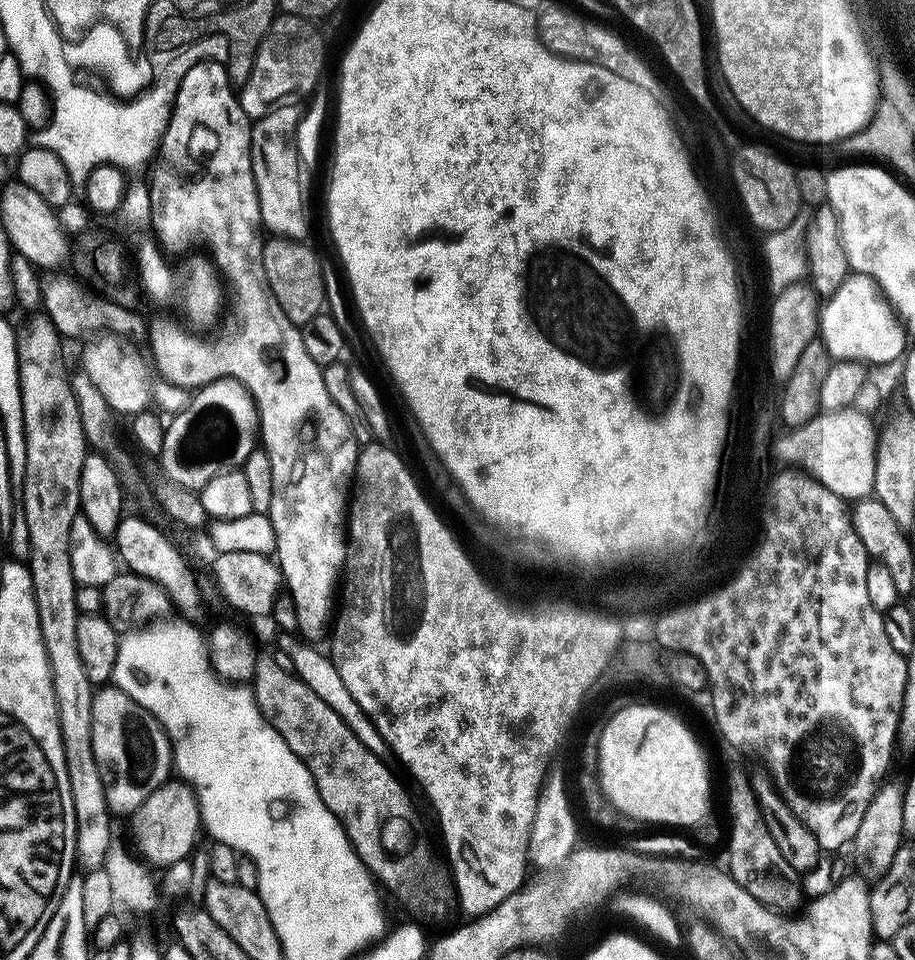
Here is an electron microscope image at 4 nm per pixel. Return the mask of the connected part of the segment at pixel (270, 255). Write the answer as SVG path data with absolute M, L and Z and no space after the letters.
M268 238L264 240L262 250L262 266L266 270L266 282L272 291L272 297L276 300L276 307L290 318L290 322L297 326L302 326L310 322L320 312L325 311L324 305L324 272L320 269L320 260L316 257L316 252L312 248L307 248L307 243L287 238Z

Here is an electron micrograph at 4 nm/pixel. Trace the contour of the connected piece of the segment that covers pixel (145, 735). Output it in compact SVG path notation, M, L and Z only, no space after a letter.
M100 686L93 691L92 749L98 766L98 774L102 778L105 802L109 813L116 818L117 816L128 818L132 813L137 812L142 802L146 802L146 798L150 798L154 790L158 790L166 783L174 768L172 745L162 725L141 704L134 702L134 698L130 698L115 686Z

